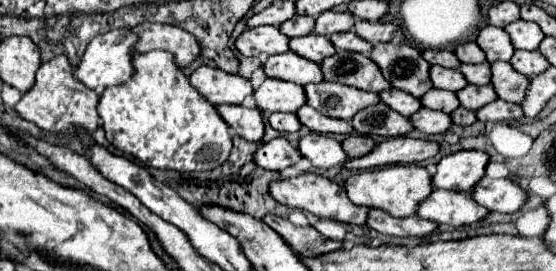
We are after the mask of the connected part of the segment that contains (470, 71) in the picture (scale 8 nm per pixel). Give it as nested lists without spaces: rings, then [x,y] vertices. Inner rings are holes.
[[[482,62],[482,64],[460,64],[460,72],[466,78],[468,84],[490,84],[490,64]]]

